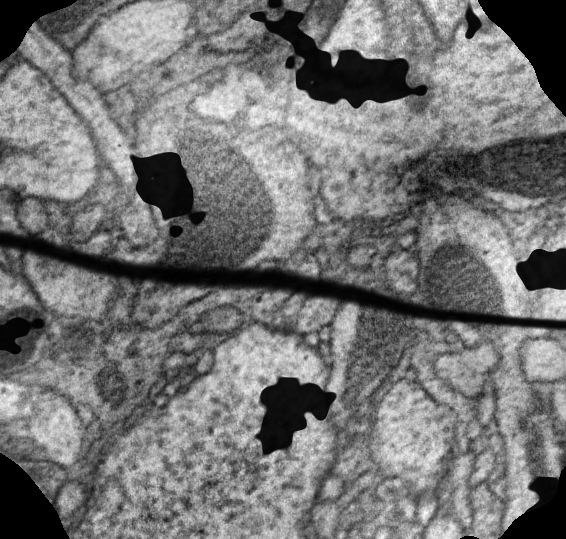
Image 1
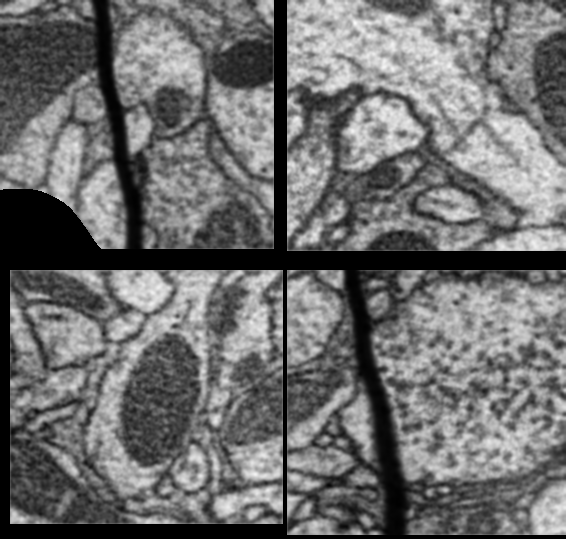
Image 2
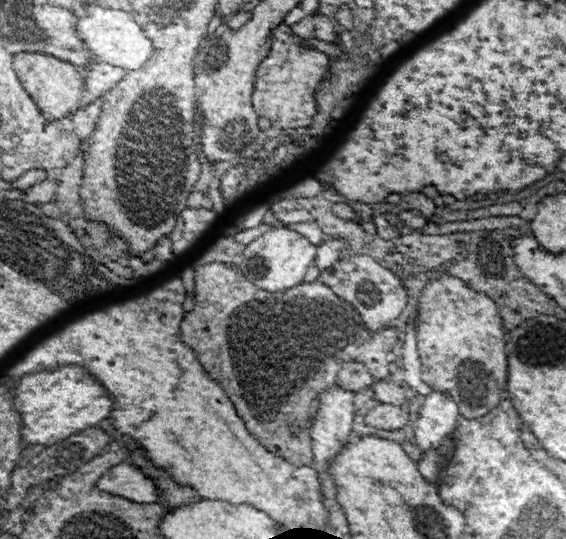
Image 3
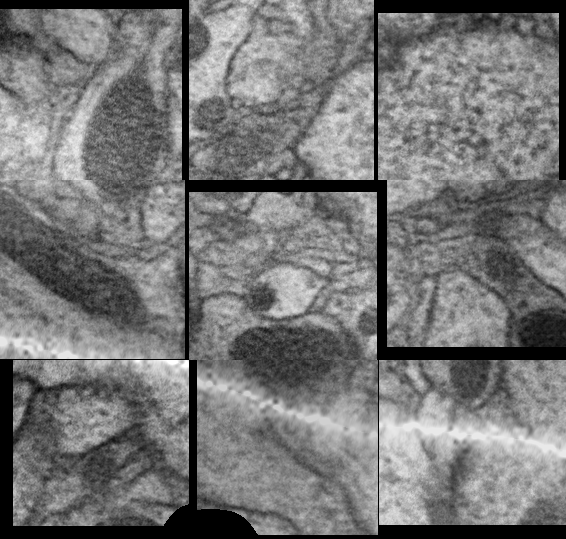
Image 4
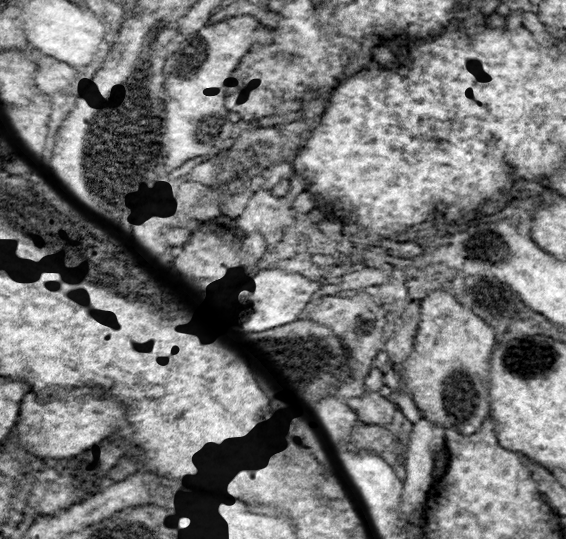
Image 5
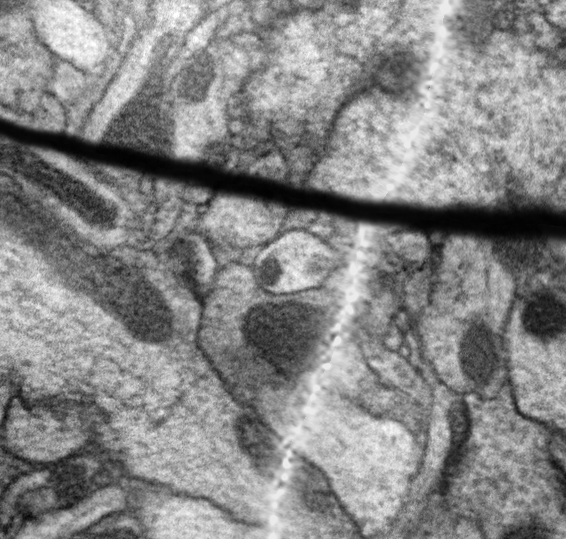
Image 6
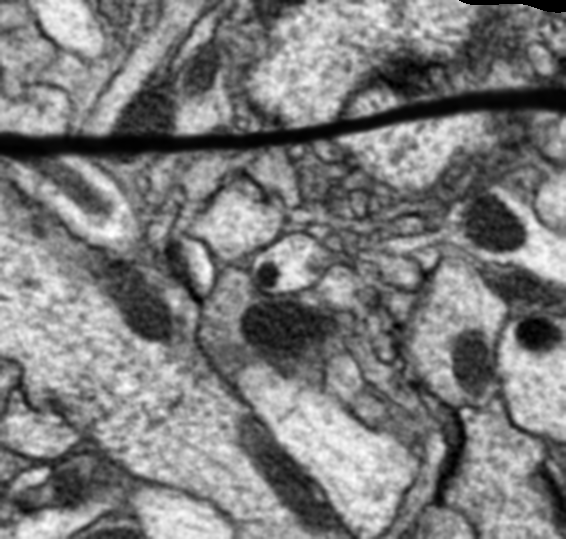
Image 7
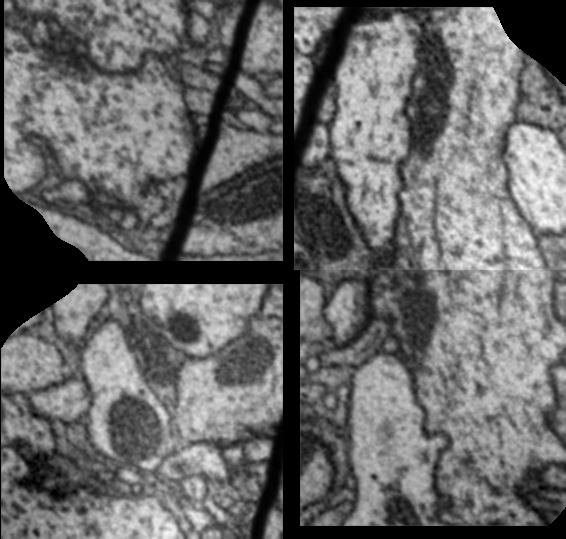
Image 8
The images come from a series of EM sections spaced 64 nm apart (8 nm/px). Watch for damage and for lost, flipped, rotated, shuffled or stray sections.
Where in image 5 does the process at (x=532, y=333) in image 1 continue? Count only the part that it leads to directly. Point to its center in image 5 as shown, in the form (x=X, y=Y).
(x=53, y=77)

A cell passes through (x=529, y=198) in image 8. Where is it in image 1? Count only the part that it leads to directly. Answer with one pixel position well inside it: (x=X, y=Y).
(x=140, y=34)

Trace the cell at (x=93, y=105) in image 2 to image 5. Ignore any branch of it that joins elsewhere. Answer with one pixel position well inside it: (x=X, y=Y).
(x=356, y=319)

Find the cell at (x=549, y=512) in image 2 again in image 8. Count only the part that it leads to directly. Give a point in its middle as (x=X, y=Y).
(x=67, y=402)

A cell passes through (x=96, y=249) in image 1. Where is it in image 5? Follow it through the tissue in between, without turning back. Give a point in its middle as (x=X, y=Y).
(x=373, y=407)

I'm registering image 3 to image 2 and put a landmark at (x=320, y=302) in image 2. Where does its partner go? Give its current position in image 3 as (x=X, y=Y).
(x=307, y=57)

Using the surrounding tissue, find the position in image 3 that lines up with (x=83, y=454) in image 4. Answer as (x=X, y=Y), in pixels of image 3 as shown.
(x=46, y=446)

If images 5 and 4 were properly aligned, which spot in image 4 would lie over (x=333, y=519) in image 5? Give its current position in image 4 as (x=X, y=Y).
(x=334, y=530)

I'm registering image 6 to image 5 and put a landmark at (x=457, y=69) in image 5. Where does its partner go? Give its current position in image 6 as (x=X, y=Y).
(x=463, y=72)

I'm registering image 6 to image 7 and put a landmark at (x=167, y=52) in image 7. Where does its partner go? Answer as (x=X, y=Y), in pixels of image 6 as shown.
(x=161, y=61)

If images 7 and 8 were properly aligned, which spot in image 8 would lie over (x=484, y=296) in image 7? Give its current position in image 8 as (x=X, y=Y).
(x=192, y=387)

